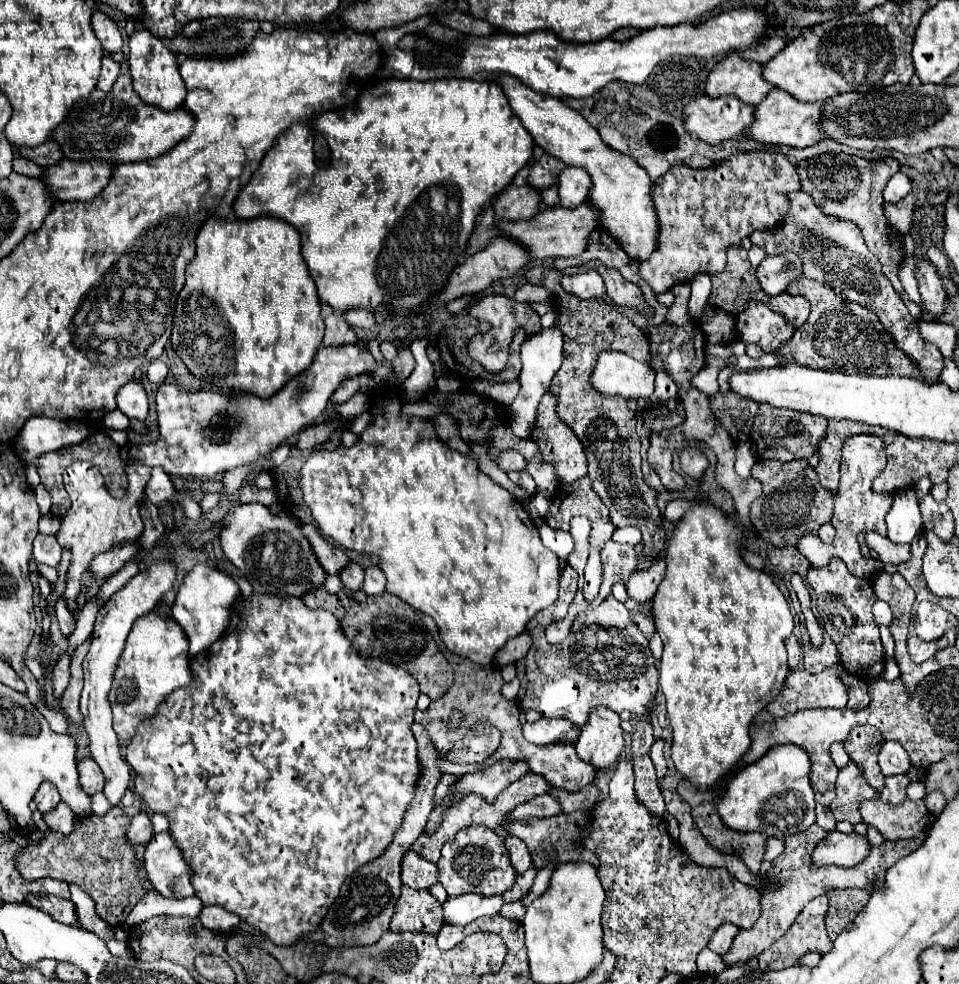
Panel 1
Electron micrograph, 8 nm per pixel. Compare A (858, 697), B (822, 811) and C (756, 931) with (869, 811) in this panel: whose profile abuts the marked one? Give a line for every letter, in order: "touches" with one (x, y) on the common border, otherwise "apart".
A: apart
B: apart
C: touches (903, 840)

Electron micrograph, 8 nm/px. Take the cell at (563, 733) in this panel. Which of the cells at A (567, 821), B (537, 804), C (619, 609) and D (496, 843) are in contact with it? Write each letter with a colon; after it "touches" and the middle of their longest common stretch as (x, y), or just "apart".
A: apart
B: apart
C: touches (562, 718)
D: apart

